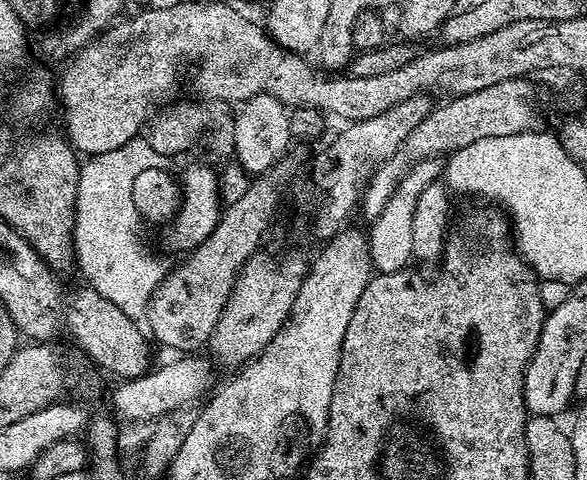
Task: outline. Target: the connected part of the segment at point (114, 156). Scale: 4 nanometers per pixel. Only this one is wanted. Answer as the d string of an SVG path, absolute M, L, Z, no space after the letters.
M139 137L120 145L120 149L91 155L85 162L78 172L74 214L77 270L82 270L83 280L92 290L112 301L128 317L141 320L155 289L166 278L168 267L138 240L140 216L132 199L132 187L141 170L159 166L160 156L149 138Z

